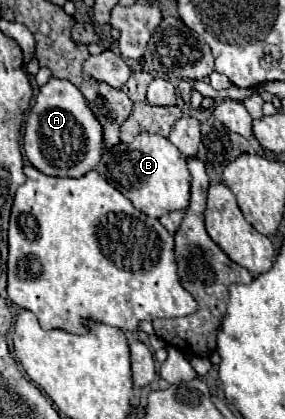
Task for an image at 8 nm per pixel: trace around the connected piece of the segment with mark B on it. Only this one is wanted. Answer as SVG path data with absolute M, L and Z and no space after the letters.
M141 133L133 143L119 143L107 149L99 161L97 173L149 217L161 217L189 205L191 175L187 171L187 161L181 151L161 135Z

